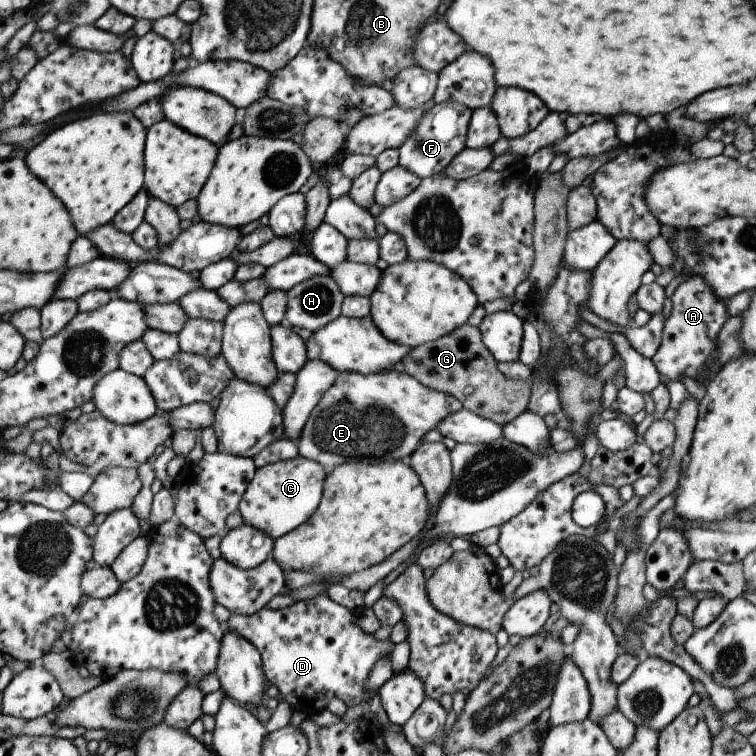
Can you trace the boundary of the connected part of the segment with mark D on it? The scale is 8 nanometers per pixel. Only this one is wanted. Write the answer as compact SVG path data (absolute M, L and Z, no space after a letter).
M326 594L295 601L281 609L263 607L249 616L230 615L223 628L245 638L259 651L264 678L269 680L272 690L282 693L291 710L303 712L307 719L325 710L331 698L339 698L347 707L362 705L370 670L384 655L389 655L394 645L388 639L377 640L371 633L365 633L355 625L351 611L331 601Z

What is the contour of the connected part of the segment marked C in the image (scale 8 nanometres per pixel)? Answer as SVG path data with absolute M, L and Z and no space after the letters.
M301 456L256 468L253 478L241 495L237 511L243 523L274 541L296 529L314 513L320 501L325 475L318 462Z

